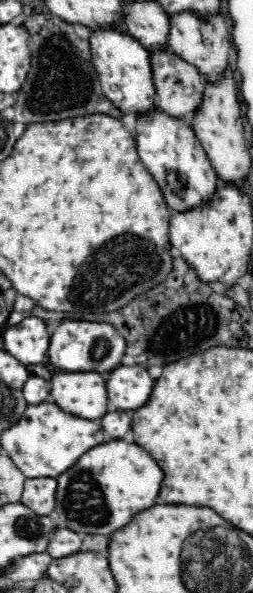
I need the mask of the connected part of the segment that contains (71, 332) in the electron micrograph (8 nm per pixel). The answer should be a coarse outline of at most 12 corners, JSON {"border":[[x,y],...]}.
{"border":[[65,320],[47,359],[61,372],[109,376],[126,339],[109,323]]}

